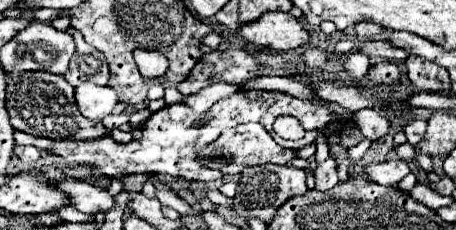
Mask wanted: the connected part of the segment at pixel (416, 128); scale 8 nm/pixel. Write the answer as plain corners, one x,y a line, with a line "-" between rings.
413,119
413,121
409,121
409,123
403,127
403,133
405,133
405,137
407,137
407,141
409,141
411,145
417,145
419,139
423,139
423,135
425,135
425,127
427,127
425,121

